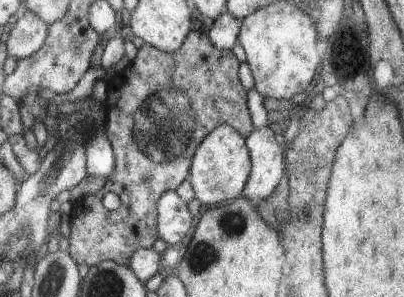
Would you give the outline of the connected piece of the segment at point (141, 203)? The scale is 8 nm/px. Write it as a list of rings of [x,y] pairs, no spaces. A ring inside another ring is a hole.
[[[191,31],[184,43],[169,54],[144,42],[128,65],[105,81],[106,138],[114,150],[115,169],[98,191],[72,201],[68,213],[68,253],[77,264],[93,266],[102,260],[112,260],[127,266],[137,249],[150,248],[159,239],[156,223],[158,201],[164,192],[175,190],[188,179],[191,159],[199,143],[218,124],[231,125],[244,137],[254,131],[246,107],[246,89],[240,85],[236,69],[238,61],[231,50],[216,49],[206,34]],[[107,191],[118,196],[120,205],[117,210],[106,210],[102,206],[100,201]]]

